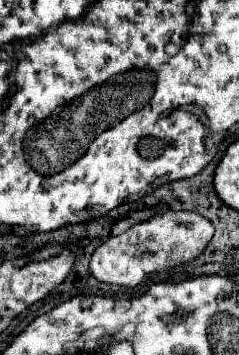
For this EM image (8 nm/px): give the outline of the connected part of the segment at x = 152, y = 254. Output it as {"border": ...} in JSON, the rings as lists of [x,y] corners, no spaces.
{"border":[[[167,210],[165,214],[153,216],[147,222],[139,222],[139,224],[131,226],[127,232],[123,232],[119,236],[113,236],[113,238],[105,240],[101,246],[97,246],[97,250],[91,256],[91,274],[99,282],[105,282],[105,284],[137,286],[151,272],[165,270],[165,268],[189,262],[195,256],[199,256],[205,250],[205,246],[211,240],[211,236],[213,236],[213,224],[205,216],[201,216],[197,212],[173,212],[173,210]]]}

